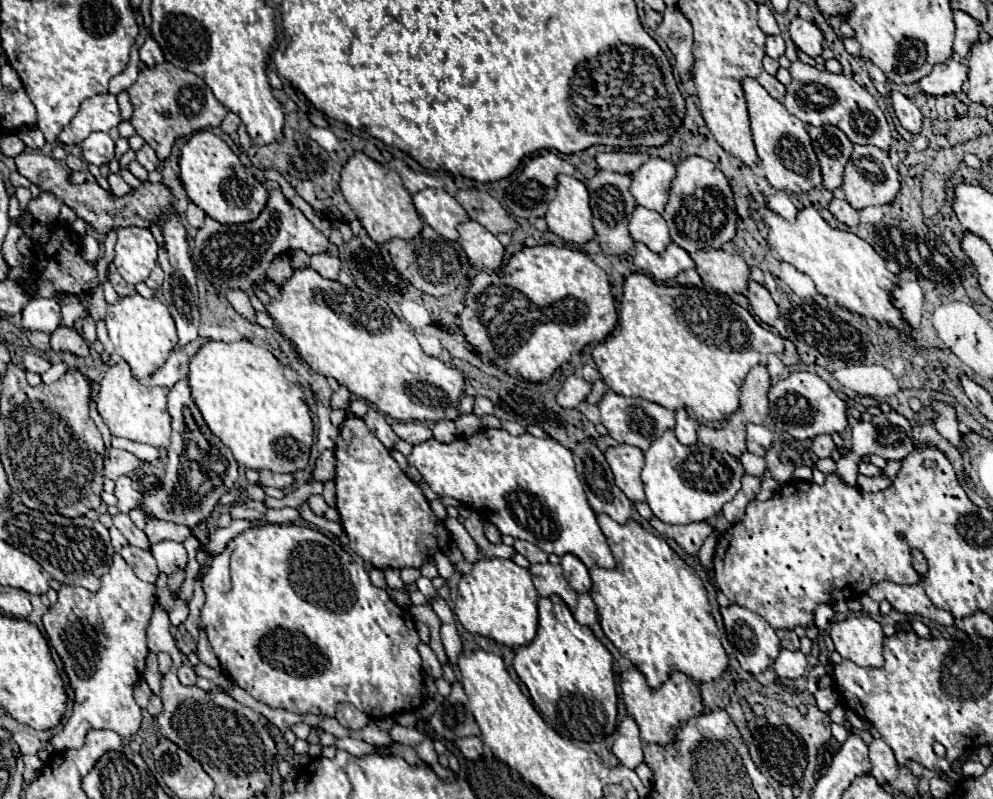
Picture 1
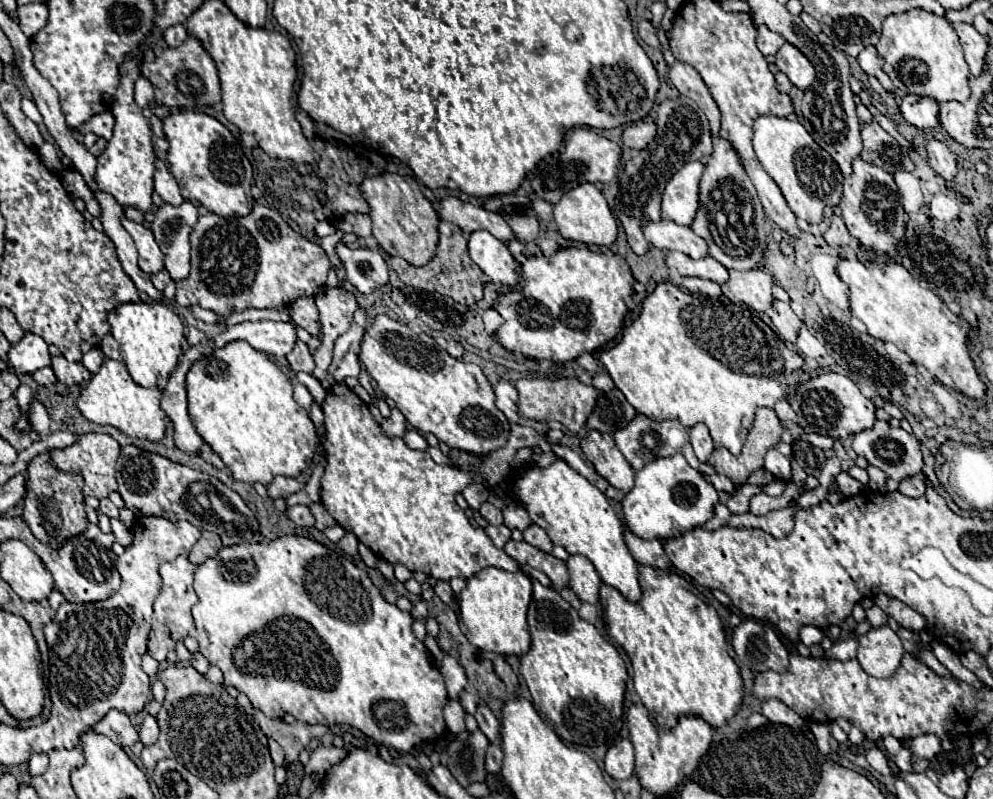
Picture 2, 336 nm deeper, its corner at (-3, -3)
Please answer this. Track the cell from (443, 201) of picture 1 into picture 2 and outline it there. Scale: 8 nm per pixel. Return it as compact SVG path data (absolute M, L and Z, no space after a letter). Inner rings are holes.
M457 197L443 199L437 207L437 213L441 219L447 219L447 221L455 223L457 227L461 227L463 233L467 233L467 235L473 231L479 231L479 229L487 229L493 237L497 237L503 243L515 239L515 235L511 233L511 227L503 221L503 217L499 213L485 211L483 207L475 207Z

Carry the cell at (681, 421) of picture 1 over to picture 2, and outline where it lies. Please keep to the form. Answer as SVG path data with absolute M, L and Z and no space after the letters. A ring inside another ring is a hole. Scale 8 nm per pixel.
M697 423L695 427L689 429L689 437L691 437L691 445L695 449L695 455L701 463L709 461L715 445L713 445L713 439L709 435L709 429L703 425L703 423Z

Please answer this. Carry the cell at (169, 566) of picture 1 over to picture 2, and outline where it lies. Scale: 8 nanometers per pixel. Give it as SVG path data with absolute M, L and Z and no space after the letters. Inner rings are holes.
M177 557L173 561L167 561L161 565L161 593L155 599L155 611L153 611L153 621L151 621L151 633L149 633L149 643L147 643L147 653L157 659L159 663L165 661L167 651L175 649L175 643L185 639L189 631L193 629L193 617L191 617L191 607L197 603L197 595L193 589L193 573L195 565L189 563L187 557Z

